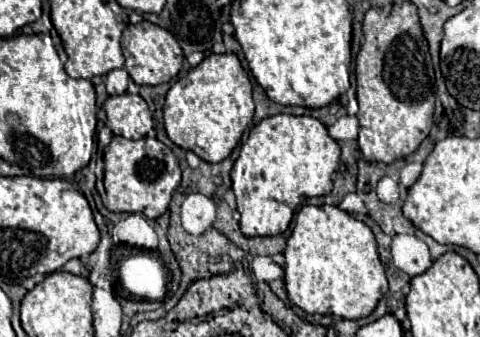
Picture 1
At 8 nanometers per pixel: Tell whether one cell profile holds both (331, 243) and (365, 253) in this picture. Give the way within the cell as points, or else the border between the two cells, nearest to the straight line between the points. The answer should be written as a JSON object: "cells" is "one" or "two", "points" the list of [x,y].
{"cells":"one","points":[[348,249]]}

